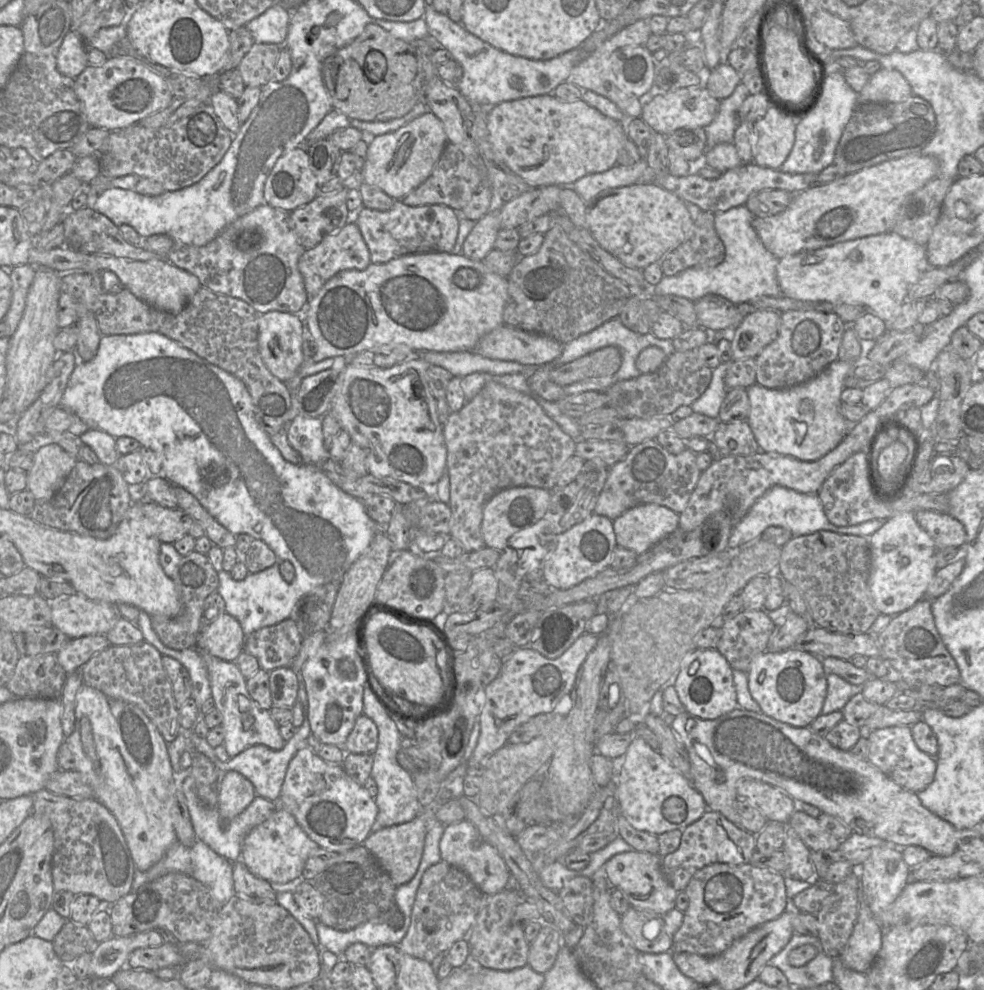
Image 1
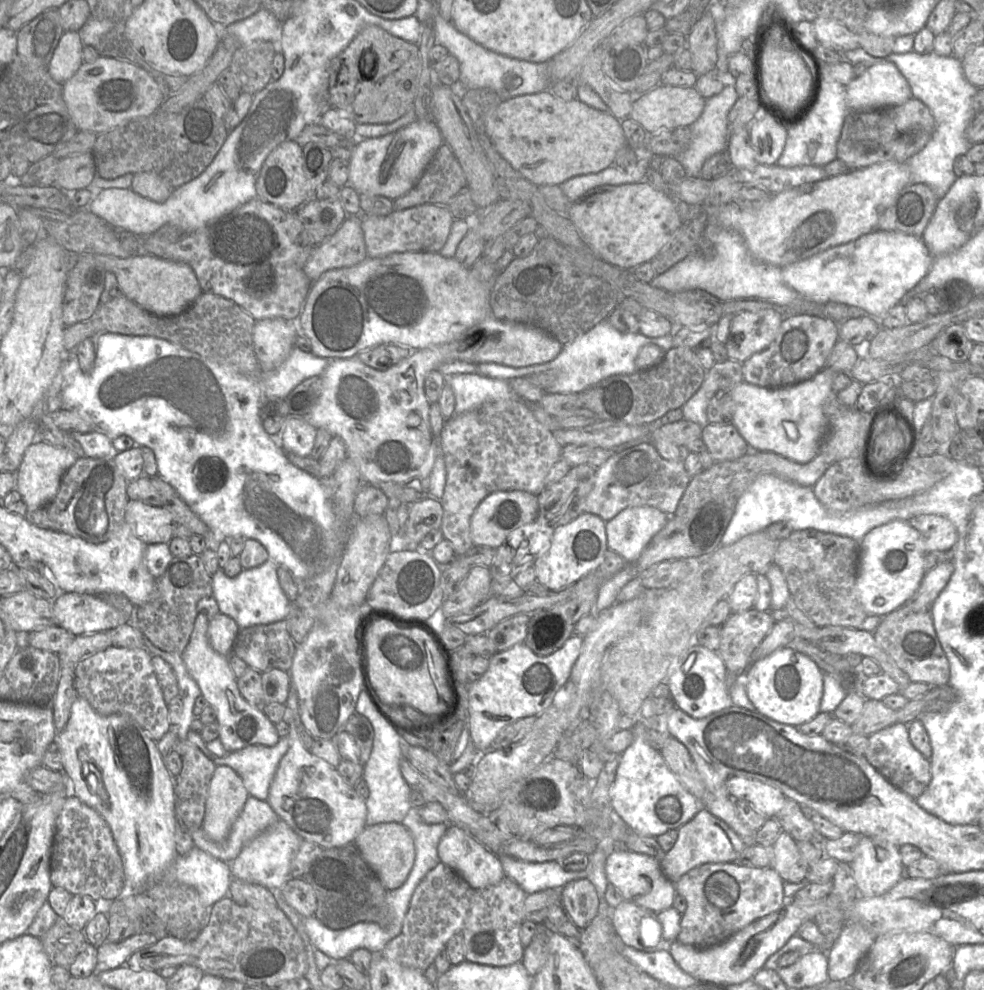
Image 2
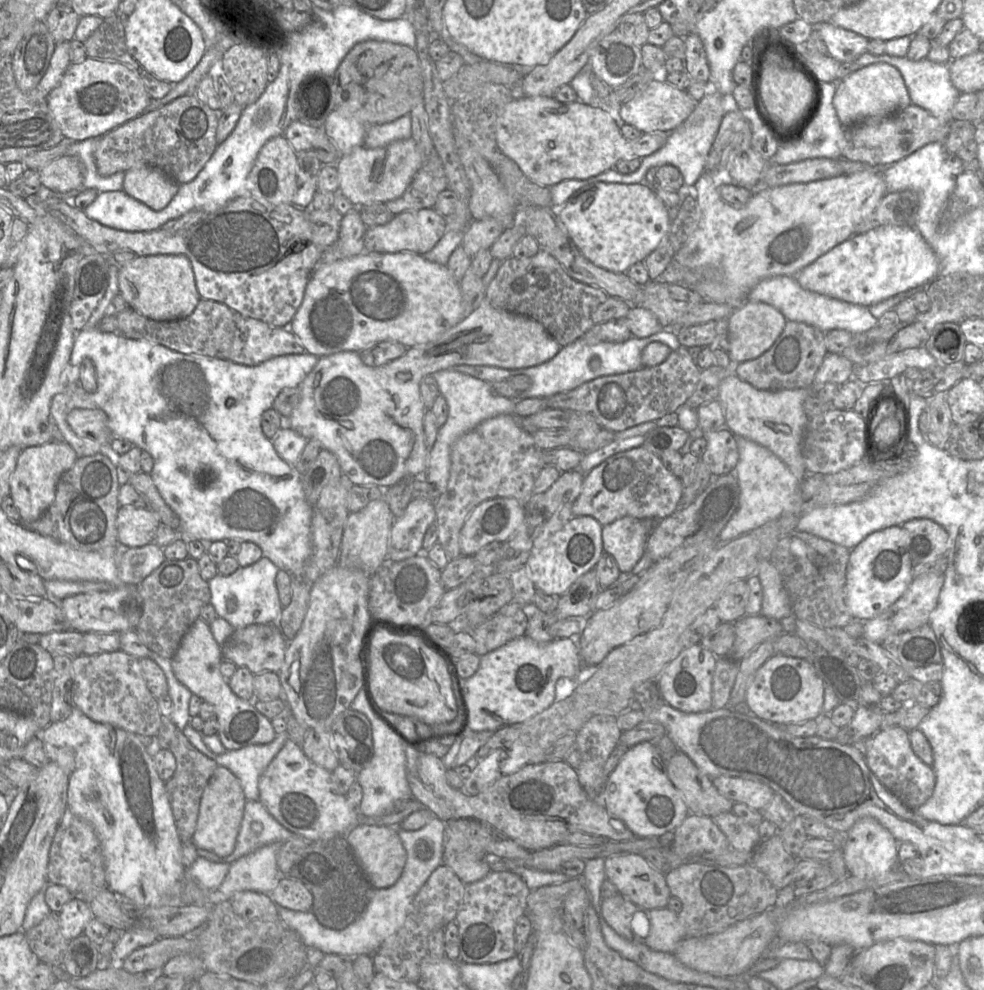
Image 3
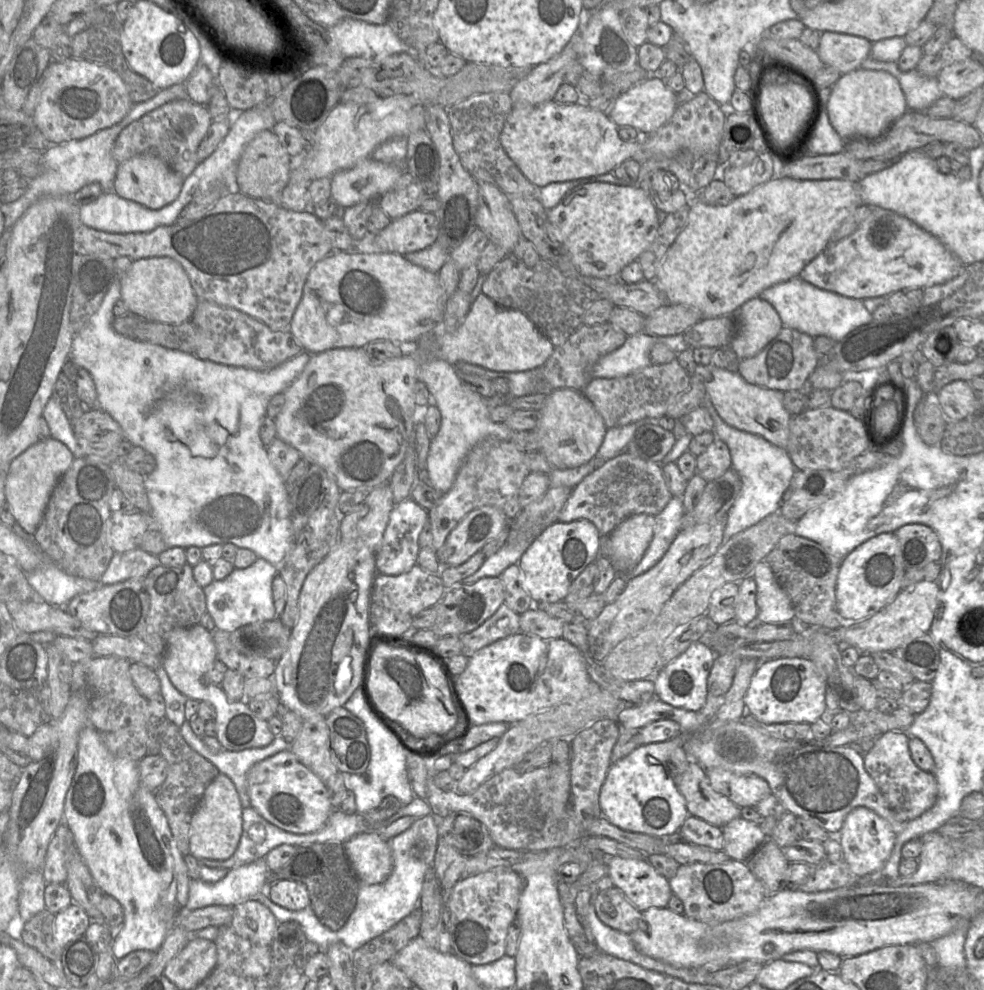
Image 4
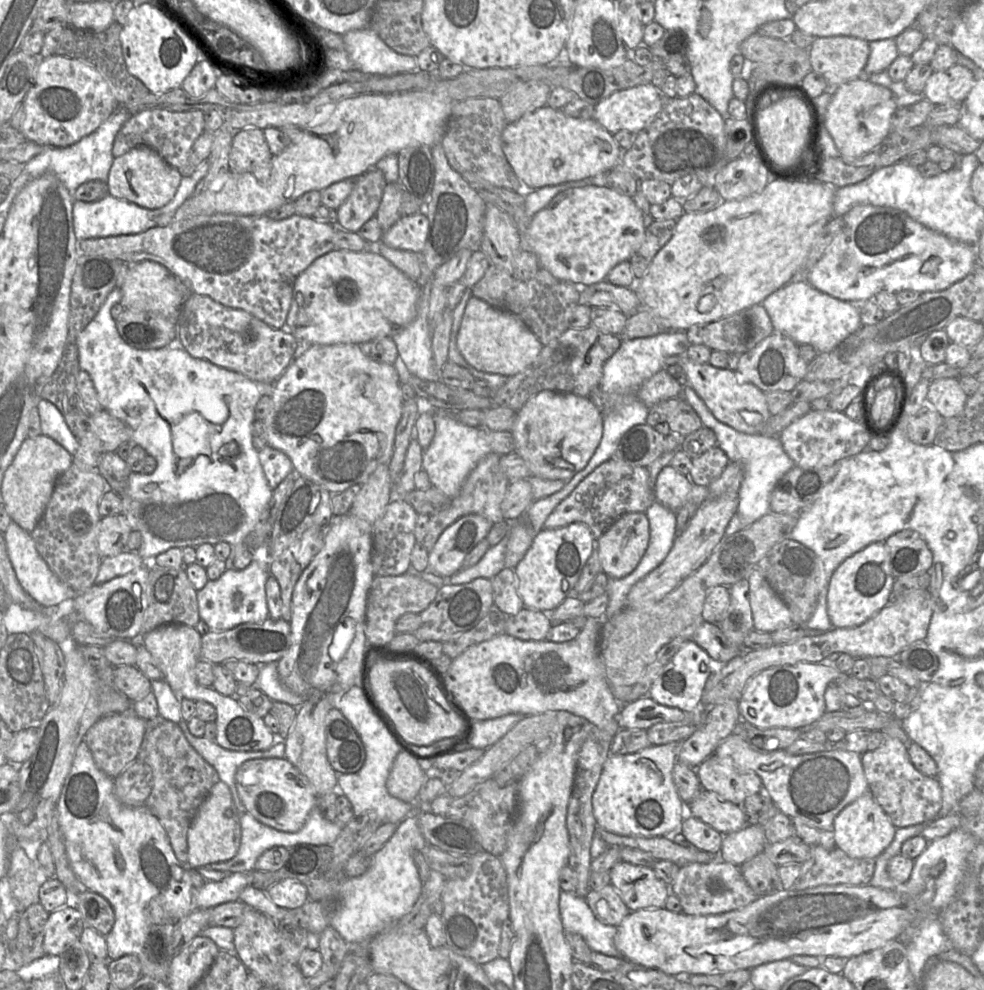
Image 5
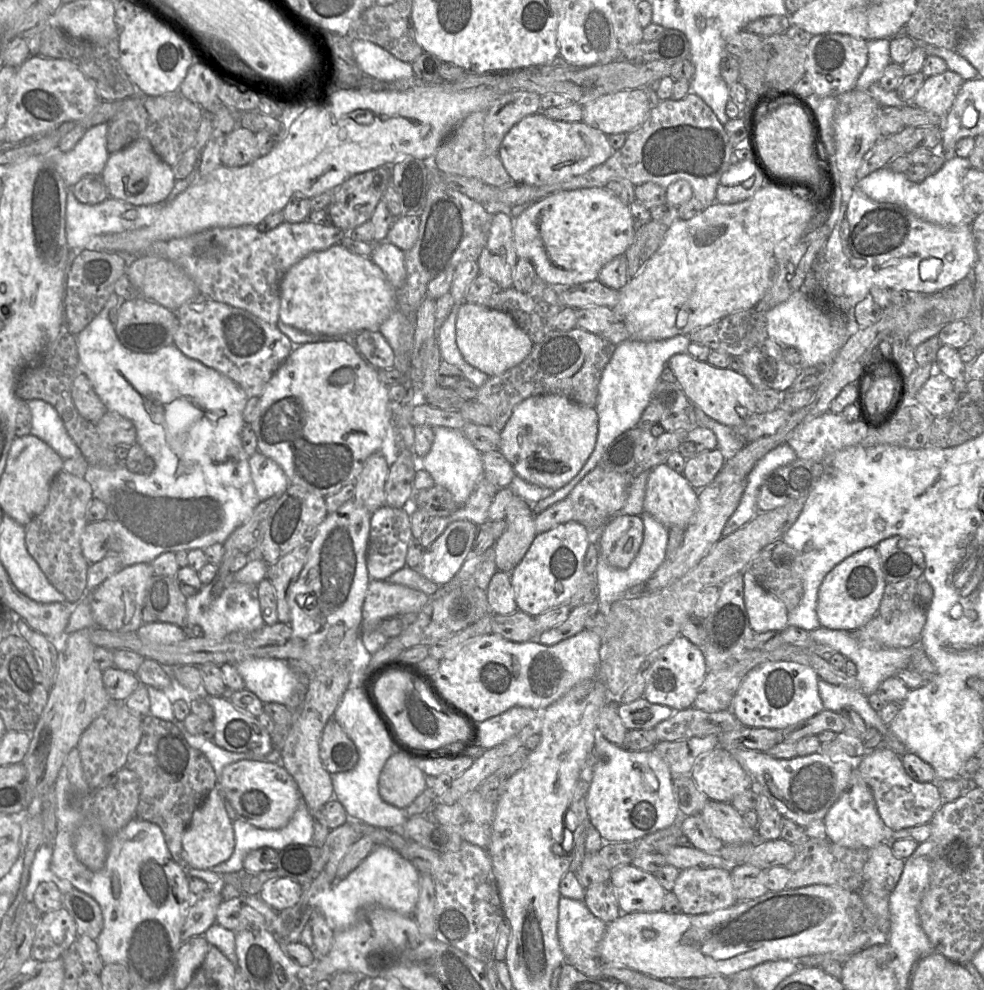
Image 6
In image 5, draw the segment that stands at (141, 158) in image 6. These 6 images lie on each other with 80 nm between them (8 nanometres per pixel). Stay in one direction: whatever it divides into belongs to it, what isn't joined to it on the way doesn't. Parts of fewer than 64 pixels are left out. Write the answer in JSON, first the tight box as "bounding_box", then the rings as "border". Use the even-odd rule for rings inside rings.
{"bounding_box":[107,145,182,209],"border":[[[141,145],[114,158],[107,184],[110,195],[147,209],[156,209],[173,199],[182,178],[179,170],[167,163],[157,151]]]}

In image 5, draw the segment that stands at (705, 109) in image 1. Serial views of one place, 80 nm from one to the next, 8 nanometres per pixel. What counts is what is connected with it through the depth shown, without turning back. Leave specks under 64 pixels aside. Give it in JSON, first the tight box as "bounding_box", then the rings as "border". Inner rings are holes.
{"bounding_box":[592,84,665,134],"border":[[[653,84],[638,85],[595,104],[592,119],[612,134],[620,130],[636,134],[654,121],[664,104],[665,98]]]}

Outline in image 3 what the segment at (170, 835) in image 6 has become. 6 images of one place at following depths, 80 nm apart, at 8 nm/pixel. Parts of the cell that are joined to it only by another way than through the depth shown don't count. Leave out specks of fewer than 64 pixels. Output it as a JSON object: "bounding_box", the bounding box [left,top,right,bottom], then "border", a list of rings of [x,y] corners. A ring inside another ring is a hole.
{"bounding_box":[155,717,218,841],"border":[[[169,717],[162,718],[155,739],[160,749],[171,751],[176,759],[176,770],[173,776],[165,782],[166,793],[181,841],[192,840],[197,826],[202,795],[218,764],[195,748]]]}

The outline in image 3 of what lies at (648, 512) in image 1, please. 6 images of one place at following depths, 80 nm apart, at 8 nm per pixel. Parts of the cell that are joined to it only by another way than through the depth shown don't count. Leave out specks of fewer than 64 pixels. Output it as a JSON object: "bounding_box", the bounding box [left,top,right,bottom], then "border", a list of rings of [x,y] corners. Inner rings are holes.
{"bounding_box":[603,516,655,572],"border":[[[624,516],[603,526],[603,550],[614,557],[620,572],[631,572],[642,558],[655,521]]]}

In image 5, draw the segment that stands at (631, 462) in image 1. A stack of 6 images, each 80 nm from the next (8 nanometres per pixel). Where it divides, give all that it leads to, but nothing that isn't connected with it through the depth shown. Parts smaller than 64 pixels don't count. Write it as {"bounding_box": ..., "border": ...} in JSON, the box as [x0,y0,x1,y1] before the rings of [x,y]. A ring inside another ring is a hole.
{"bounding_box":[543,459,656,542],"border":[[[609,459],[596,467],[547,517],[543,528],[553,529],[573,522],[582,522],[591,530],[595,542],[620,516],[643,512],[656,502],[647,467],[631,466]]]}

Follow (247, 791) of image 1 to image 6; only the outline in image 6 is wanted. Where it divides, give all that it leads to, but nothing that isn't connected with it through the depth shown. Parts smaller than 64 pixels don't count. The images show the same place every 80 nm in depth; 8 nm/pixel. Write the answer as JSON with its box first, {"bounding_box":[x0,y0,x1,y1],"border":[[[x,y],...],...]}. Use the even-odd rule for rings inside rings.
{"bounding_box":[183,787,235,869],"border":[[[216,787],[193,814],[192,820],[183,834],[183,850],[190,868],[210,869],[227,861],[235,849],[233,821],[226,810],[226,800]]]}

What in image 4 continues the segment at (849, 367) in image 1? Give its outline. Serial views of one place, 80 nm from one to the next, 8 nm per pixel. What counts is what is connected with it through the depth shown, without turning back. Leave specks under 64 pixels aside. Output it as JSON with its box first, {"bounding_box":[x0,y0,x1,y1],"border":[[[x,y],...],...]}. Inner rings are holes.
{"bounding_box":[695,364,792,450],"border":[[[712,364],[697,365],[695,374],[702,376],[707,398],[726,424],[738,430],[761,436],[768,442],[786,450],[790,433],[789,422],[792,415],[783,405],[785,391],[748,383],[736,371],[718,368]]]}

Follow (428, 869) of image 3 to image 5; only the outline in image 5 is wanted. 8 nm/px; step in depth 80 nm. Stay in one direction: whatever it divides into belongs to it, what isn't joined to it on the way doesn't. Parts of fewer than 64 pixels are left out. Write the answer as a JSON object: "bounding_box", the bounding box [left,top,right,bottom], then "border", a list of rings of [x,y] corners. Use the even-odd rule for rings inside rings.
{"bounding_box":[239,815,427,944],"border":[[[413,815],[405,817],[398,824],[394,835],[370,857],[368,869],[359,876],[347,878],[339,894],[337,910],[333,913],[328,913],[319,901],[310,898],[299,908],[280,907],[269,898],[266,890],[251,885],[243,889],[239,901],[274,920],[297,916],[308,932],[317,935],[330,925],[349,944],[368,943],[372,937],[394,926],[417,902],[422,891],[422,881],[413,859],[413,852],[420,851],[427,845],[417,817]]]}

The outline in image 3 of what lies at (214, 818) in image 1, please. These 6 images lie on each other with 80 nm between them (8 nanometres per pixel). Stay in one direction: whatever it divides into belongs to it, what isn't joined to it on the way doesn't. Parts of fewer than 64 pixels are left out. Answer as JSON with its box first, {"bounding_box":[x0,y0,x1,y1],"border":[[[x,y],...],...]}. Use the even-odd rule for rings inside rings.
{"bounding_box":[197,800,302,864],"border":[[[247,800],[244,806],[244,814],[241,822],[240,831],[237,837],[236,845],[233,852],[225,857],[219,857],[213,852],[197,848],[197,853],[208,860],[214,862],[232,864],[243,856],[246,856],[258,848],[271,843],[284,843],[297,837],[302,837],[291,832],[279,823],[266,809],[259,800]]]}

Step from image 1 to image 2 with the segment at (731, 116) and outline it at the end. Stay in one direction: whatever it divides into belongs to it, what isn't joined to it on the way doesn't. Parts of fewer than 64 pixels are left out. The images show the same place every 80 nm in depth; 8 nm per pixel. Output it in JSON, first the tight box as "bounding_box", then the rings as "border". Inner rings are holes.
{"bounding_box":[678,84,739,176],"border":[[[733,84],[721,93],[706,99],[703,113],[691,127],[692,142],[678,156],[687,176],[699,176],[704,162],[727,149],[730,134],[728,114],[739,99]]]}

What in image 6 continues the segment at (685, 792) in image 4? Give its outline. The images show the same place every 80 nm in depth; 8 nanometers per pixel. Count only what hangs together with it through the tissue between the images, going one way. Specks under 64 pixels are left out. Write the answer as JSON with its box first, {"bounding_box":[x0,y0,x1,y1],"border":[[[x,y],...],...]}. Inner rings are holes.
{"bounding_box":[699,799,759,844],"border":[[[709,799],[699,815],[723,844],[756,843],[759,840],[756,829],[748,826],[742,814],[729,802]]]}

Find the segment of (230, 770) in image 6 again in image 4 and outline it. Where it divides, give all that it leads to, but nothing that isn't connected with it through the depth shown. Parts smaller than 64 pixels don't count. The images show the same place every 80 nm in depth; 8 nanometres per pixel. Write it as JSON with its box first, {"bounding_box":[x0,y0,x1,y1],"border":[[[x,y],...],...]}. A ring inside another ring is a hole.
{"bounding_box":[247,748,334,834],"border":[[[290,748],[254,764],[247,774],[247,786],[251,807],[288,832],[305,834],[317,831],[334,810],[326,782],[301,763]]]}

